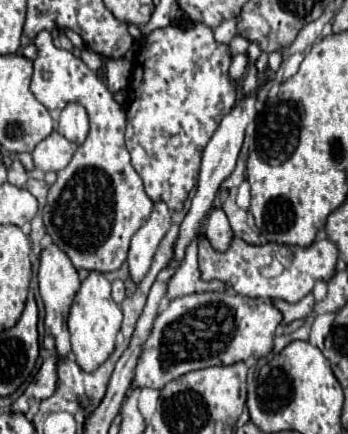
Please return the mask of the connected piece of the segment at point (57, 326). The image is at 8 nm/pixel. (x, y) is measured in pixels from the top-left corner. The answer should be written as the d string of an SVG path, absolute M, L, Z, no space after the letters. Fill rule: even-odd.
M50 244L40 254L38 284L40 284L40 296L42 296L44 308L46 308L44 322L46 322L48 328L52 328L52 334L56 338L58 356L64 358L70 352L70 334L68 334L68 328L66 328L66 316L68 316L68 308L72 304L72 298L80 288L80 278L78 278L76 268L70 264L70 258L66 256L66 252L62 252L56 244Z

